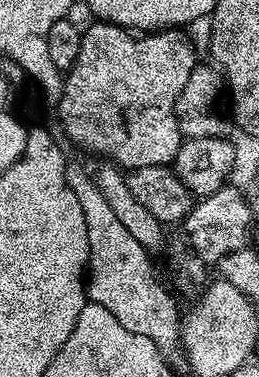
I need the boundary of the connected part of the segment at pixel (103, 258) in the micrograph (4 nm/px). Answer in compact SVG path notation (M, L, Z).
M52 120L51 122L47 123L46 129L49 135L56 140L56 146L61 155L67 158L64 178L68 183L68 188L72 189L76 200L79 201L80 210L84 215L85 228L87 229L88 248L90 249L90 261L88 263L89 301L104 304L104 308L108 308L108 312L112 312L112 316L116 316L116 320L120 320L120 324L124 324L124 328L128 328L128 332L136 332L136 336L148 336L148 340L152 340L156 344L158 351L167 360L174 360L174 357L179 357L180 354L180 339L184 321L183 315L181 313L178 315L179 299L169 289L166 291L162 287L160 279L154 278L153 272L150 271L151 255L146 253L142 245L129 234L124 224L116 218L112 208L109 207L108 202L101 195L100 188L96 187L91 171L88 168L86 170L83 162L73 156L73 152L76 152L76 147L71 138L64 132L61 122L57 120Z

